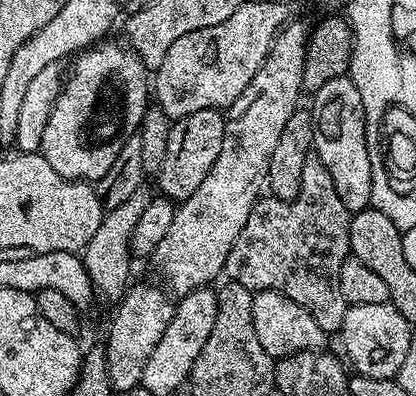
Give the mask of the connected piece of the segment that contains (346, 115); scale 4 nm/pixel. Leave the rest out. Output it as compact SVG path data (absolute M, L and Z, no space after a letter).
M350 76L334 78L314 92L311 114L313 121L313 151L329 170L340 200L347 211L363 211L372 197L372 165L369 163L367 130L361 93Z

